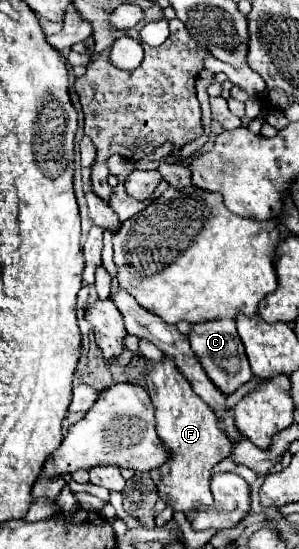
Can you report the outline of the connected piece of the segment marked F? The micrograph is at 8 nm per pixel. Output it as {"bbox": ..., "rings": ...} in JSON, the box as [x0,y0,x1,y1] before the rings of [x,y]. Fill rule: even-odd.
{"bbox":[146,355,230,513],"rings":[[[164,355],[160,361],[152,361],[150,371],[146,373],[146,389],[156,407],[158,437],[172,451],[170,461],[160,467],[162,483],[158,493],[174,511],[188,513],[200,505],[212,505],[212,493],[208,487],[210,473],[216,463],[230,455],[230,439],[218,427],[214,411],[192,391],[192,385],[184,379],[172,357]]]}

